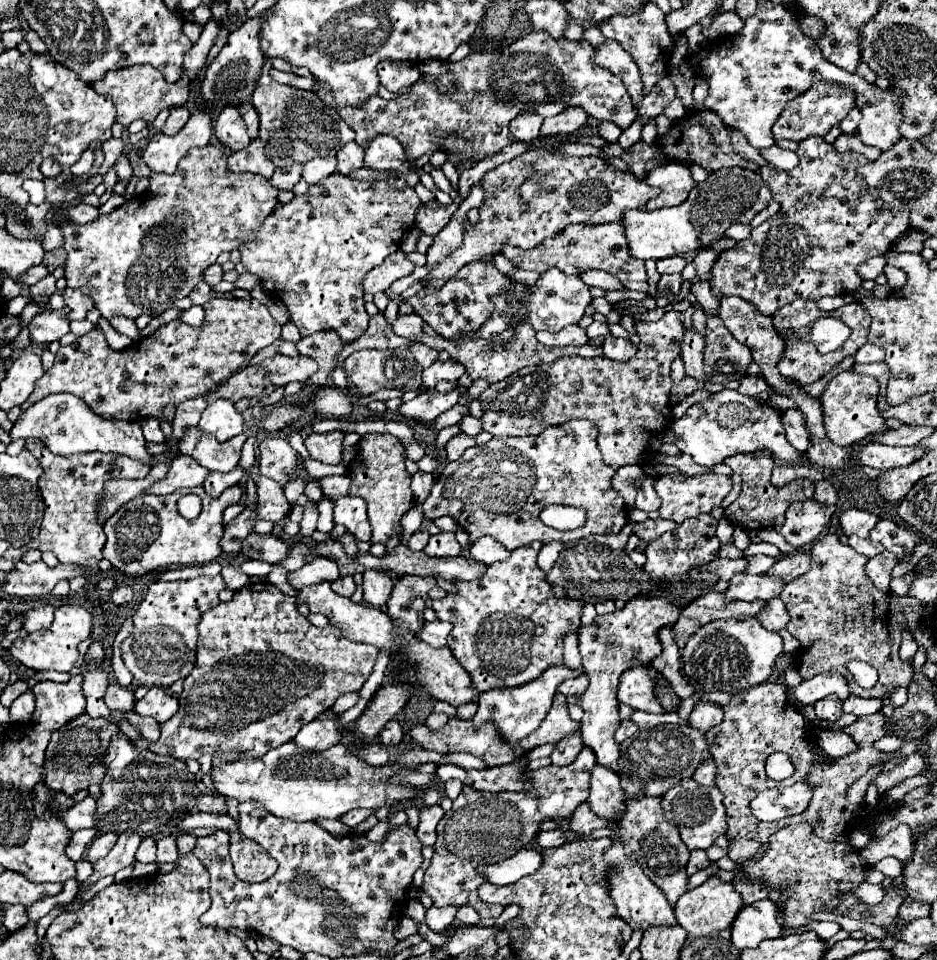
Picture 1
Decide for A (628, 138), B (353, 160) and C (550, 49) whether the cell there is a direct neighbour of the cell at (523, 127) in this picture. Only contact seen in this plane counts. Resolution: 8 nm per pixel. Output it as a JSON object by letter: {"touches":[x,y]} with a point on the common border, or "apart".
{"A":"apart","B":"apart","C":{"touches":[515,118]}}

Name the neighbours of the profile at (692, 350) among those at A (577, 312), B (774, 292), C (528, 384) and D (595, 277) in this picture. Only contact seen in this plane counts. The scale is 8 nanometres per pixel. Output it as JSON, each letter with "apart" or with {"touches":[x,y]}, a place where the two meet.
{"A":"apart","B":"apart","C":{"touches":[680,342]},"D":"apart"}

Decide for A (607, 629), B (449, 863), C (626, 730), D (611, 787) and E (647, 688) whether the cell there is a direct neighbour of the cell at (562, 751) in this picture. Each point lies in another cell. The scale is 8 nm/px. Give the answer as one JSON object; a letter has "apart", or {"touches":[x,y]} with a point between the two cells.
{"A":{"touches":[580,738]},"B":{"touches":[570,762]},"C":"apart","D":"apart","E":"apart"}

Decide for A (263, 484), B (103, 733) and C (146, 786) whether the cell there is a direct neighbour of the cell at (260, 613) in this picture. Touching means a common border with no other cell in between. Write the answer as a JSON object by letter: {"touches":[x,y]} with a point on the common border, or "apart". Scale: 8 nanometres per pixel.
{"A":"apart","B":"apart","C":{"touches":[165,754]}}

